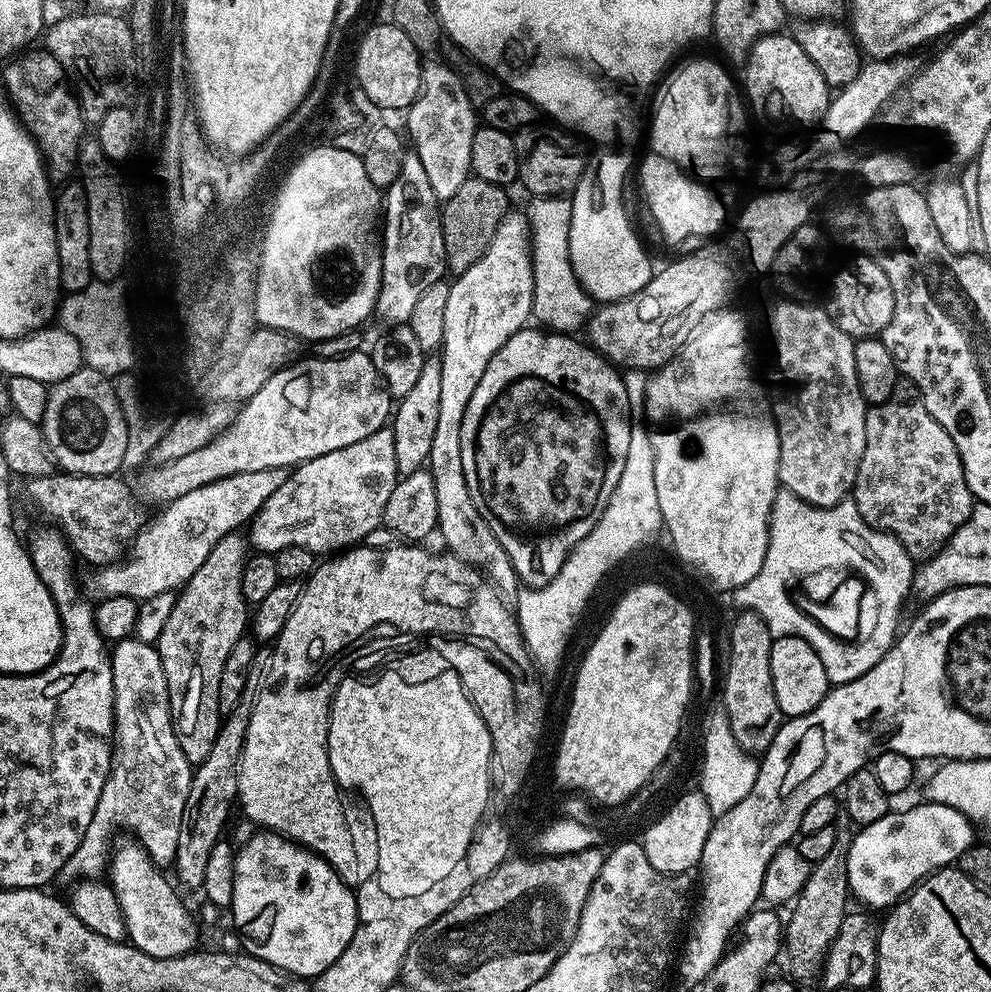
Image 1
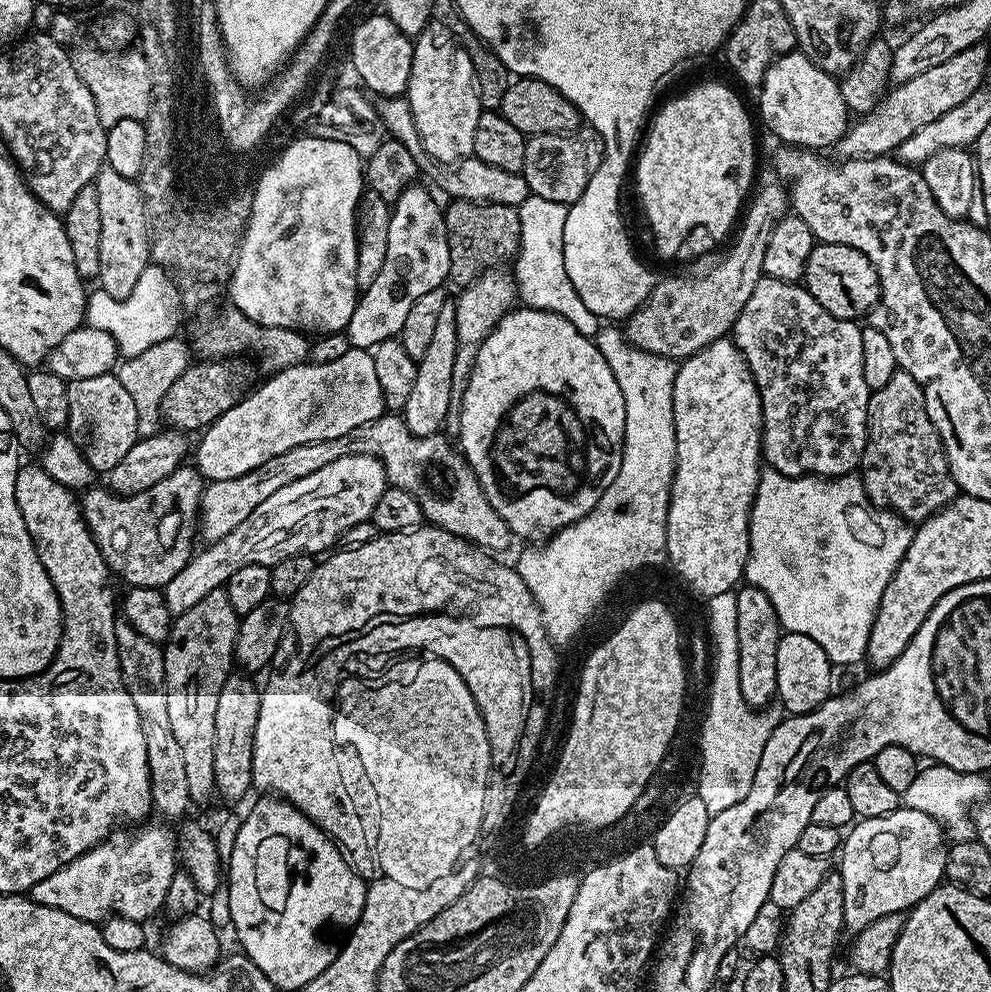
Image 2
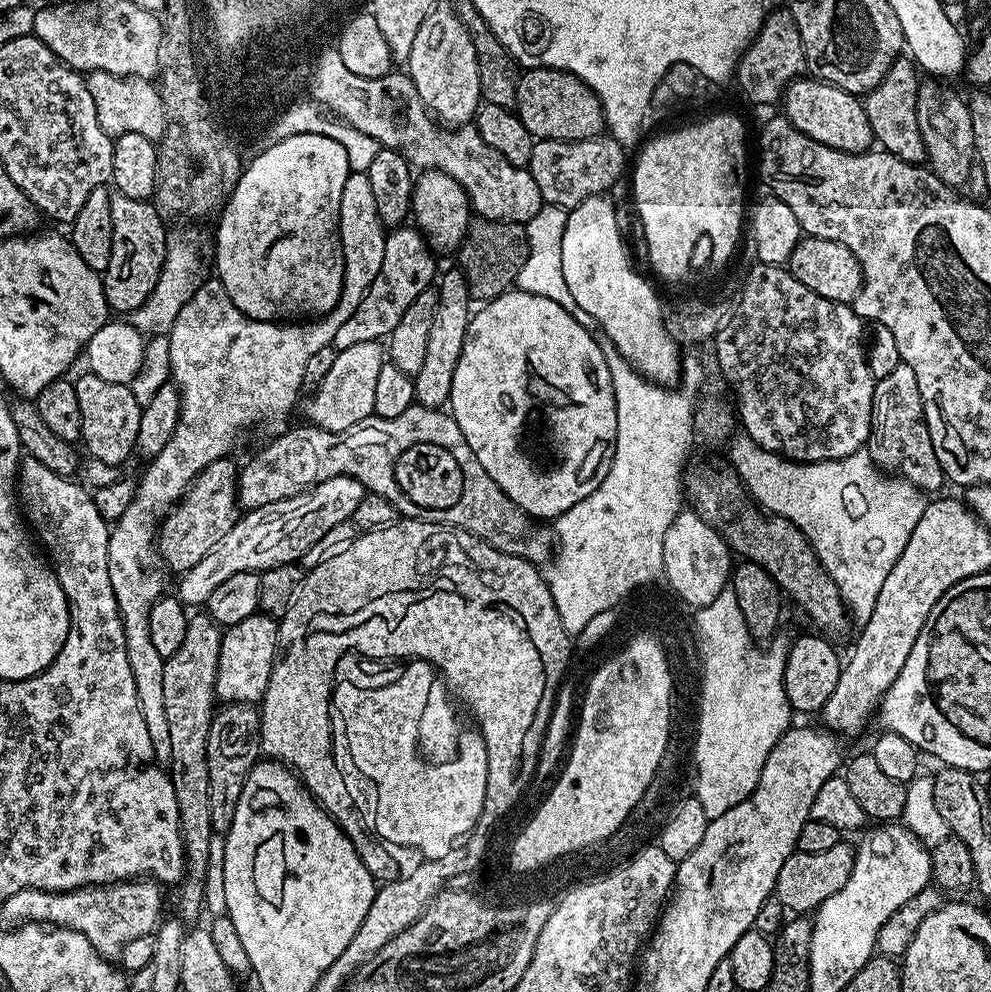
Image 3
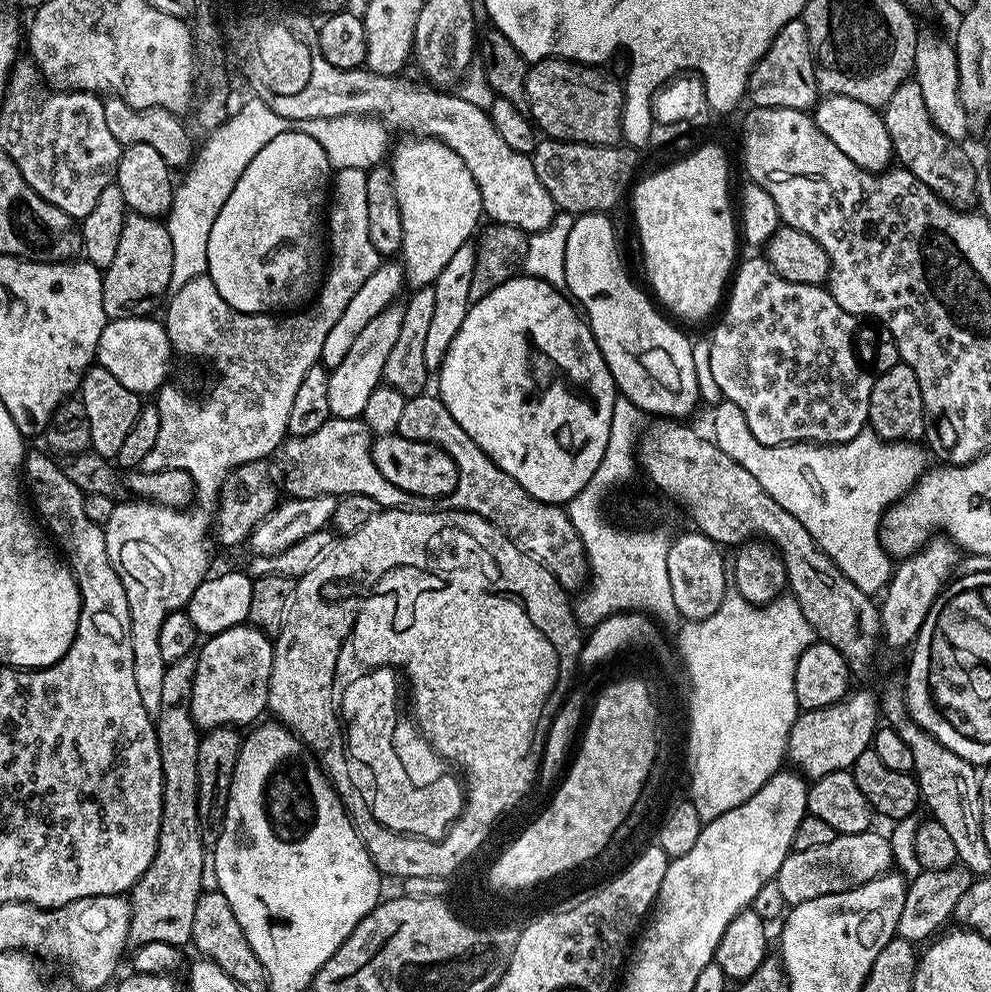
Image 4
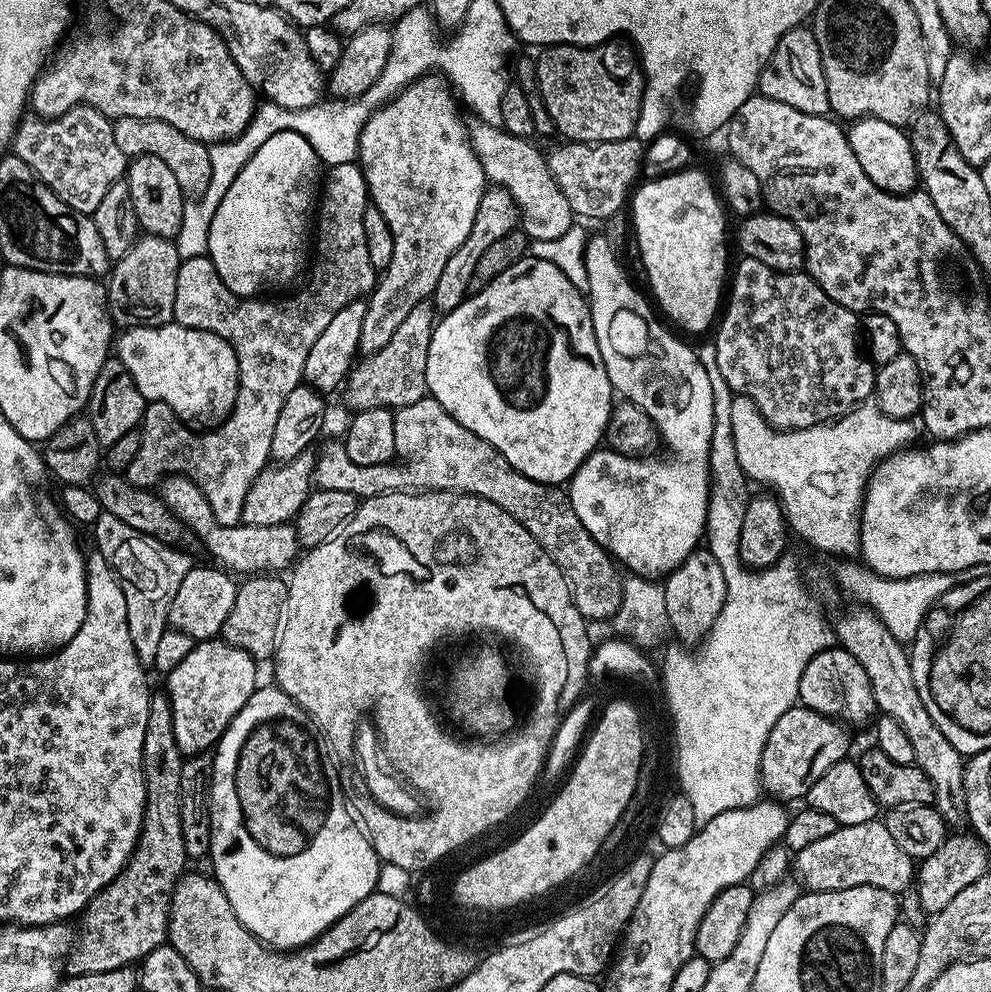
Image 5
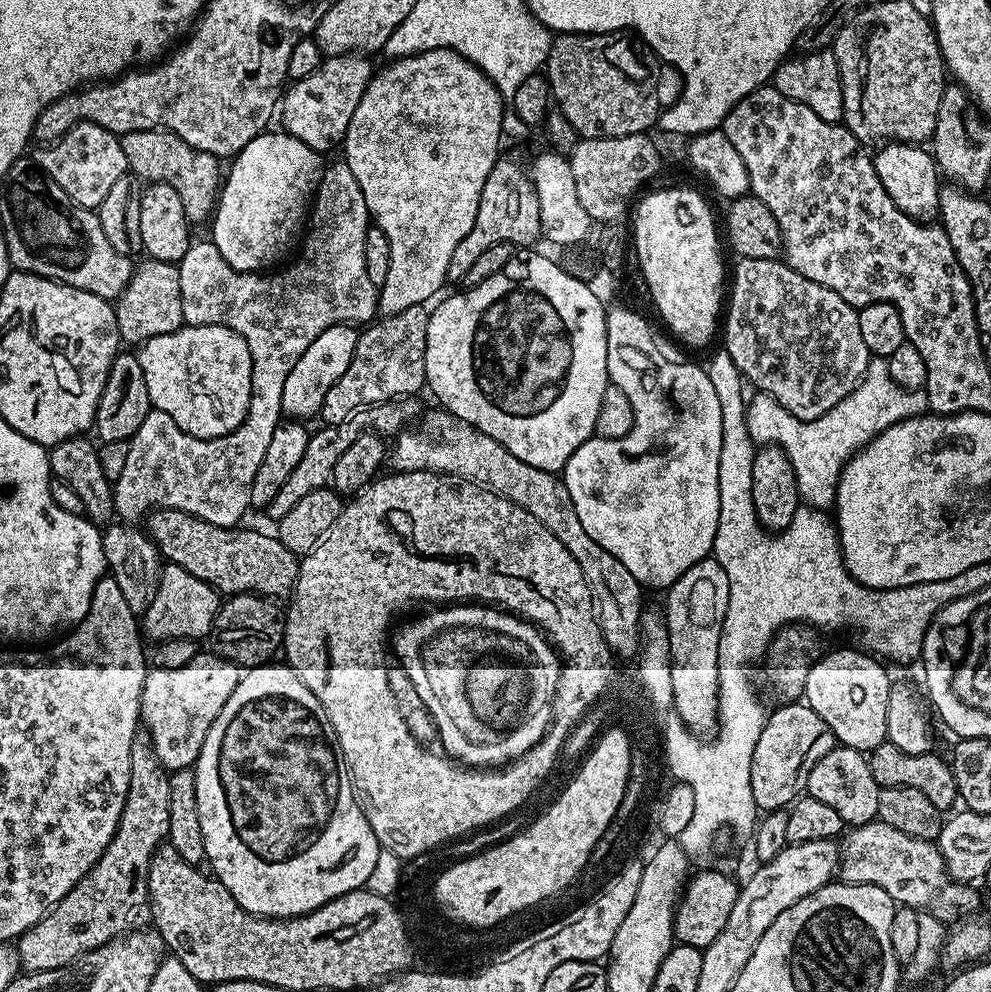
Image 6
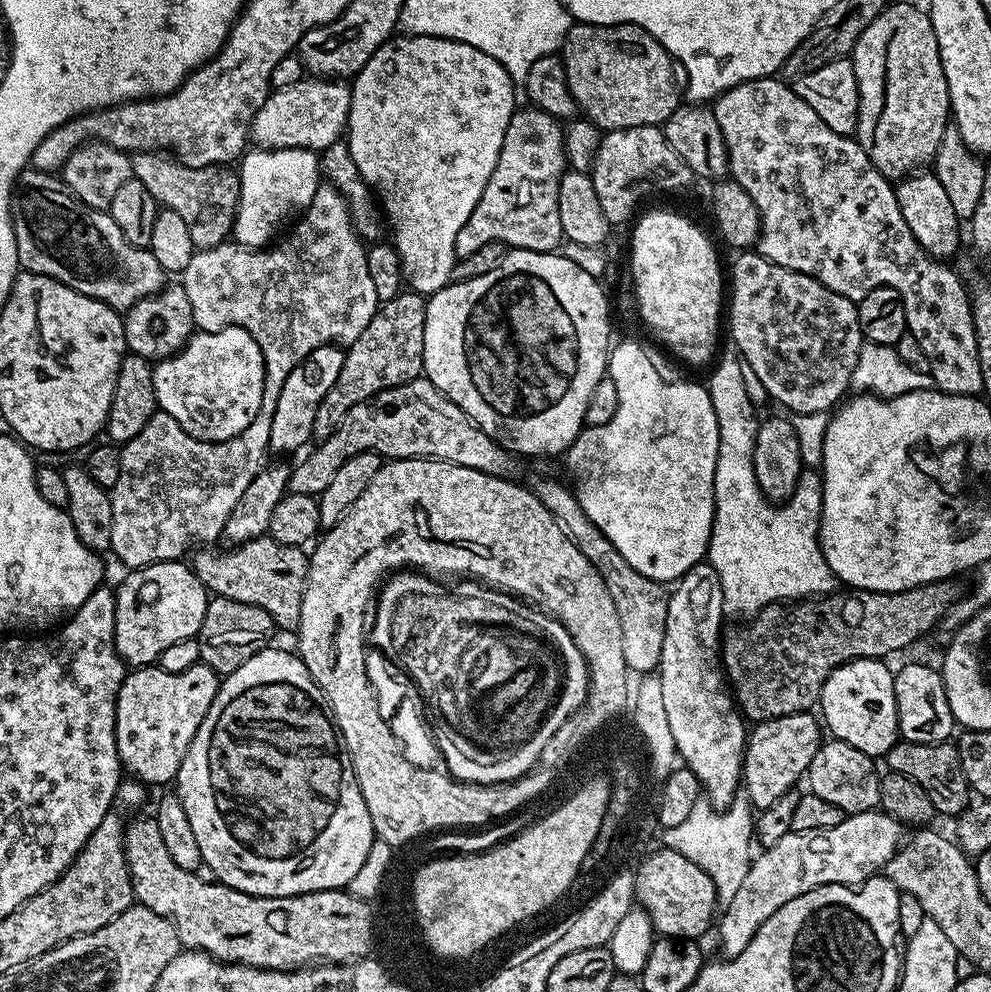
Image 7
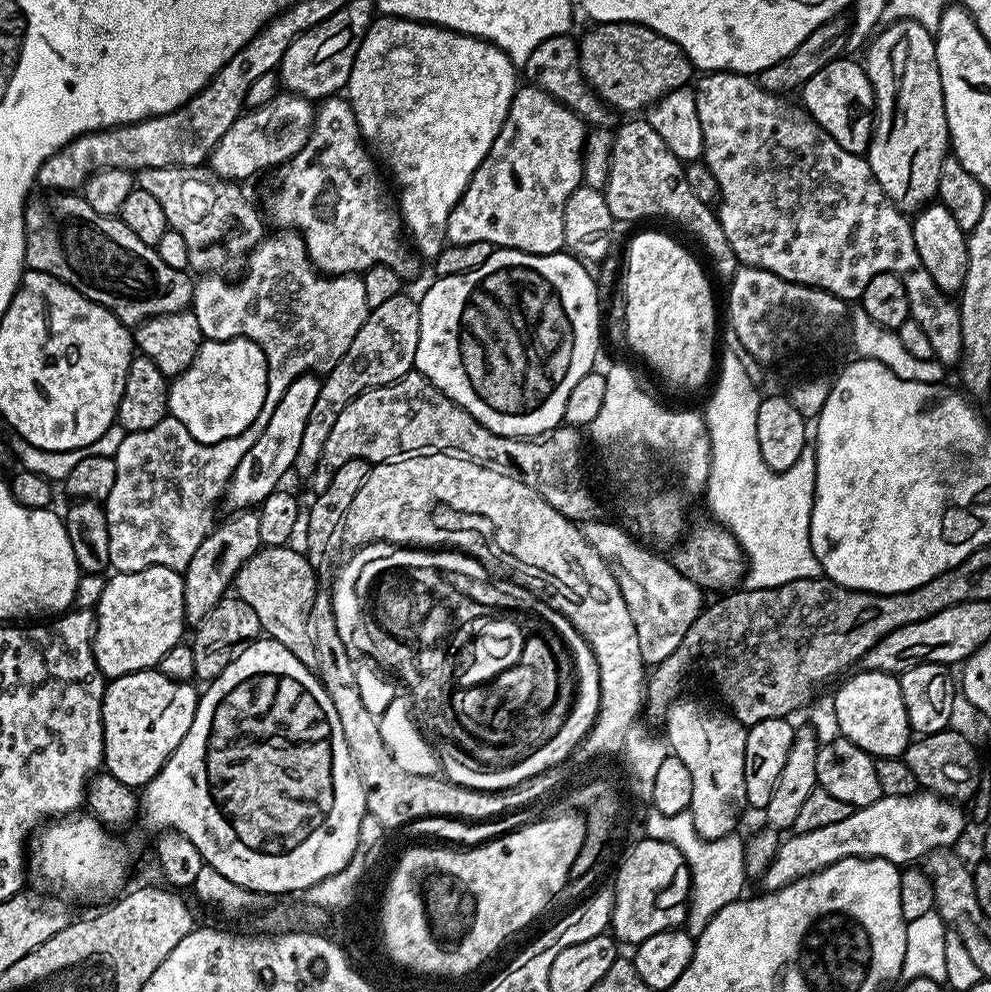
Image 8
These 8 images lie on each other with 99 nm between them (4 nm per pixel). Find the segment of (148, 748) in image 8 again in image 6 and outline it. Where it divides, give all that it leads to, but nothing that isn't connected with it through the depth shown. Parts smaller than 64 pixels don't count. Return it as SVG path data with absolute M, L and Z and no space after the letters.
M215 654L207 655L196 655L186 666L178 666L178 670L152 668L142 686L140 719L150 734L154 754L169 773L195 765L202 742L206 742L206 734L210 734L210 726L214 726L214 718L222 714L226 698L234 694L242 675L240 665Z

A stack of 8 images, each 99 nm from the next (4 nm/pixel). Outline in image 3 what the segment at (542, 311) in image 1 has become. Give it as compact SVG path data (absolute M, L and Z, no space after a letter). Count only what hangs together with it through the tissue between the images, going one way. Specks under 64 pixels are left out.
M545 204L538 210L538 214L534 214L534 218L528 220L526 225L528 257L526 266L522 266L522 270L518 274L515 287L521 292L538 294L542 298L550 298L550 302L558 302L558 306L562 306L562 310L566 310L574 317L578 326L582 326L587 332L595 333L598 328L596 320L590 318L590 314L586 314L586 310L582 310L582 306L578 306L578 302L566 286L566 278L562 278L562 234L566 230L568 213L569 209Z

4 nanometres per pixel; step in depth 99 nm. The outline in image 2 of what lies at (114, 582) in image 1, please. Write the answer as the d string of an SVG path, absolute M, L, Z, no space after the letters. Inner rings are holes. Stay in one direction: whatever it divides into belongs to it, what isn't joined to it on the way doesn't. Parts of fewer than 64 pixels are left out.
M385 414L378 417L373 424L359 427L349 436L338 439L328 439L322 442L303 443L302 446L294 446L286 450L285 454L278 454L270 458L254 470L240 475L238 478L220 479L211 481L204 489L200 503L200 515L198 517L199 535L205 543L212 543L224 538L226 534L241 525L257 509L262 502L270 498L275 491L288 486L291 482L298 481L320 470L328 462L335 458L348 455L350 452L370 454L375 448L382 448L384 459L390 454L390 460L398 460L398 464L418 466L424 462L424 466L430 466L433 470L444 468L448 464L448 476L452 479L452 496L444 496L444 492L435 486L429 486L422 496L417 498L418 506L422 510L425 521L429 525L445 528L453 532L455 536L463 536L465 540L487 550L492 554L501 554L508 548L508 543L514 540L512 531L506 526L506 522L490 506L478 478L472 473L472 467L459 451L450 445L449 437L444 434L435 436L415 436L410 434L406 422L396 414ZM362 436L362 441L360 441Z

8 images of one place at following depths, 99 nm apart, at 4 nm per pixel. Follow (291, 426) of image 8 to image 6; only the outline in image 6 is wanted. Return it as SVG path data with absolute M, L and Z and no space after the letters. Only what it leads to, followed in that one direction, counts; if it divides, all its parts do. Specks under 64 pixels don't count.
M335 324L330 330L322 330L310 346L306 346L306 354L294 362L294 370L286 378L282 386L282 413L285 417L297 422L307 421L307 416L315 417L319 413L322 402L326 402L326 393L342 374L346 374L346 366L350 366L350 358L354 358L357 329L351 324Z

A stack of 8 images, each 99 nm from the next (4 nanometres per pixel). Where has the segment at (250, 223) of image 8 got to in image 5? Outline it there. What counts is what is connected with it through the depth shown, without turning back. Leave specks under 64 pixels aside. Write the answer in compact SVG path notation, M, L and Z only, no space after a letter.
M118 118L112 129L124 156L154 154L154 158L162 158L174 178L178 178L178 186L182 186L185 197L199 198L208 187L211 174L209 145L182 134L182 130L174 130L170 122L158 122L154 118Z

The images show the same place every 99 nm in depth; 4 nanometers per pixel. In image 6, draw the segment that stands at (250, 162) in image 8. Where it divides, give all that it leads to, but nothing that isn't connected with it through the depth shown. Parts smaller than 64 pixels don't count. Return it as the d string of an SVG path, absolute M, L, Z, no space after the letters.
M354 52L330 56L324 58L313 73L295 81L278 105L279 119L284 119L283 131L321 154L335 144L337 147L350 126L350 118L354 118L354 109L362 102L362 94L366 94L366 86L372 81L374 67L368 60L371 59L367 55Z

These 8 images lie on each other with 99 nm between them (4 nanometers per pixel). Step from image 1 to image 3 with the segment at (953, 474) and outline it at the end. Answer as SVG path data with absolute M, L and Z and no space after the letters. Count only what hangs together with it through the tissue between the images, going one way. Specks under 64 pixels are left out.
M901 363L891 374L886 374L886 378L876 381L872 399L872 433L868 435L866 451L881 472L909 480L915 488L925 493L936 492L946 484L944 471L938 462L938 454L934 454L934 442L930 442L930 430L926 426L922 394L918 394L918 381L914 379L914 370L910 370L910 366Z

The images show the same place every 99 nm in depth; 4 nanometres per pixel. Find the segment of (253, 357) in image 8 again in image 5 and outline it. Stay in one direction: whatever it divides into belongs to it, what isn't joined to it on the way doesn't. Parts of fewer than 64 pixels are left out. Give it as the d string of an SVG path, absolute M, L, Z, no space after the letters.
M175 322L157 328L150 326L126 328L115 337L114 356L122 362L122 366L126 366L126 370L130 370L130 378L134 378L145 401L157 400L170 406L176 417L189 426L195 426L200 430L211 430L223 424L232 412L240 389L238 358L230 342L226 342L226 338L218 334L187 328Z

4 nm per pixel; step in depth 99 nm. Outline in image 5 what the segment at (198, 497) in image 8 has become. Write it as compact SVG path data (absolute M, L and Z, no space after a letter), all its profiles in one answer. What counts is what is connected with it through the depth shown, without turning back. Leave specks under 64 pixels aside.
M359 163L333 164L327 169L322 180L318 215L314 220L314 259L307 273L308 285L298 289L293 296L284 296L281 300L235 296L224 285L218 270L207 255L180 261L178 286L174 294L175 323L187 328L213 332L230 342L238 358L240 389L227 420L211 430L196 431L178 419L174 410L170 410L170 406L157 400L147 403L141 420L140 449L138 454L134 454L130 466L124 470L124 475L132 485L149 489L159 485L165 476L190 477L202 488L214 518L217 518L220 525L232 526L241 523L249 486L269 463L270 438L274 438L278 414L290 390L294 390L304 379L304 367L306 356L310 354L310 346L318 342L322 330L330 326L334 314L338 314L342 306L350 306L350 302L355 300L364 300L378 283L378 273L374 266L370 266L370 254L366 251L366 234L362 230L363 214L369 205L368 184L364 181L364 172Z

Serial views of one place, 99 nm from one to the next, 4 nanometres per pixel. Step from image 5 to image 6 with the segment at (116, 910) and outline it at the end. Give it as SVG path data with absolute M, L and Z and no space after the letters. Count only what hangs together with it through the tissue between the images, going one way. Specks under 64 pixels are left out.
M146 730L137 731L130 746L130 790L118 830L102 858L50 911L18 938L24 972L45 972L66 966L82 954L116 940L126 932L144 930L152 918L148 871L152 855L167 841L170 830L170 775L152 749Z

